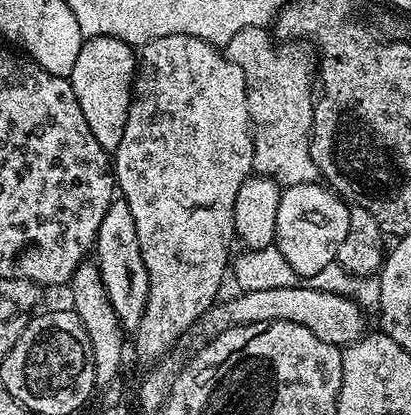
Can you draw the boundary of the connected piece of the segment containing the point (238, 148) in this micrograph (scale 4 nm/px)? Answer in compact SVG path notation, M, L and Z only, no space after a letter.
M164 35L141 46L136 57L134 92L128 107L128 123L124 123L124 139L120 139L120 147L112 150L112 172L116 189L121 200L128 203L128 211L132 211L132 219L136 223L136 239L140 239L140 255L148 271L148 303L144 307L140 327L132 337L133 352L135 349L142 361L160 360L197 321L199 324L205 318L209 309L219 300L218 292L222 289L222 280L228 277L228 266L232 261L230 244L235 244L236 241L236 195L240 195L240 187L246 182L246 178L251 176L254 168L254 135L250 123L250 104L246 94L244 71L236 63L229 61L217 44L209 45L204 38L202 35Z

